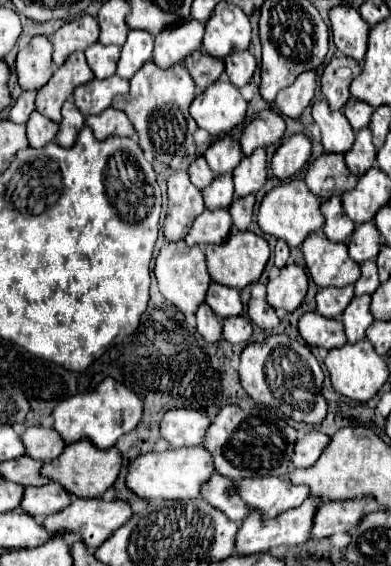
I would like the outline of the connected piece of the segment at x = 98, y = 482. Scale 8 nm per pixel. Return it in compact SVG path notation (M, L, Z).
M77 442L77 446L67 446L67 450L63 450L61 456L55 458L53 462L45 462L41 468L41 476L47 476L49 480L61 484L73 496L99 498L107 488L113 486L115 478L119 476L119 468L121 468L121 454L117 448L93 450L89 442Z

